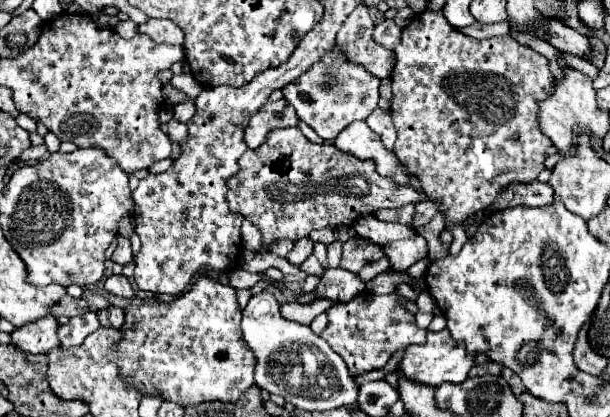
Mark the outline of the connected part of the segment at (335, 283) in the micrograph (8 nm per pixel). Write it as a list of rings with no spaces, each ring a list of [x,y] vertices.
[[[330,268],[324,272],[318,288],[310,294],[304,294],[298,298],[298,302],[306,304],[310,300],[316,300],[318,296],[326,296],[334,302],[348,302],[352,300],[356,294],[364,292],[366,284],[360,280],[358,274],[350,272],[350,270],[344,270],[344,268]]]

